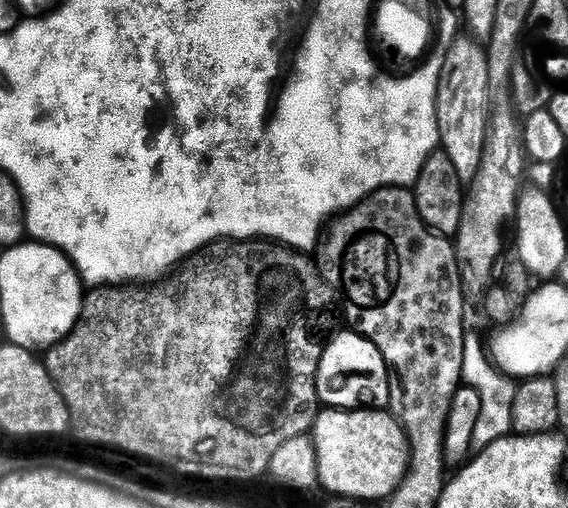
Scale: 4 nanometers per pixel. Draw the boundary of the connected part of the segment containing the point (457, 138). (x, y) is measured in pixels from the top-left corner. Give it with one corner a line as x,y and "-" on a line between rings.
471,37
447,45
437,90
437,128
441,147
464,182
475,178
488,137
489,89
485,49

